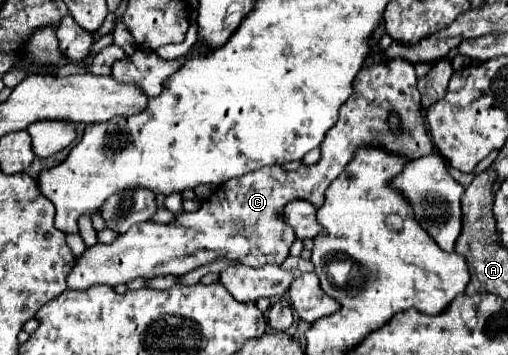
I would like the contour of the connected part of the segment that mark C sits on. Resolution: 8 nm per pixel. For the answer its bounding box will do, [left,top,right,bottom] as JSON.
[66,60,432,290]

